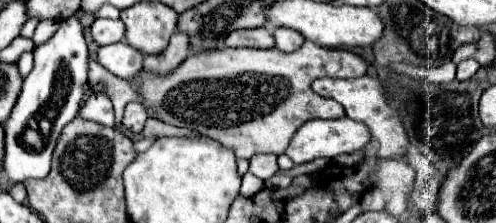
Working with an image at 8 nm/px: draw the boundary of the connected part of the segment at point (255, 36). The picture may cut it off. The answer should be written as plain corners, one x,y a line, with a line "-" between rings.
252,28
252,30
234,30
224,40
226,46
246,46
246,48
272,48
274,36
268,28

